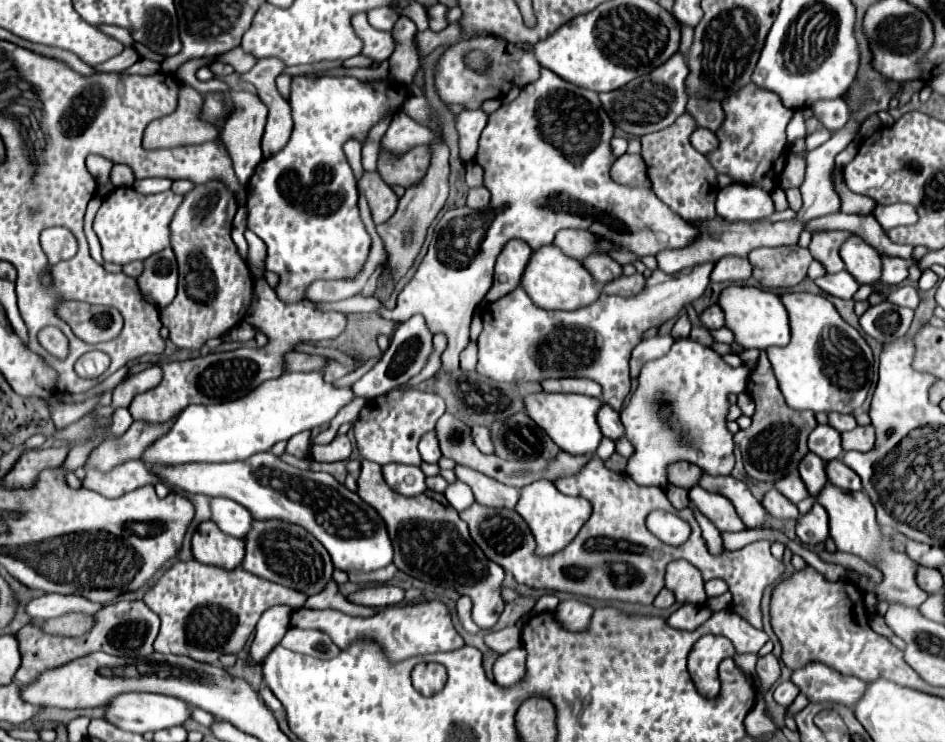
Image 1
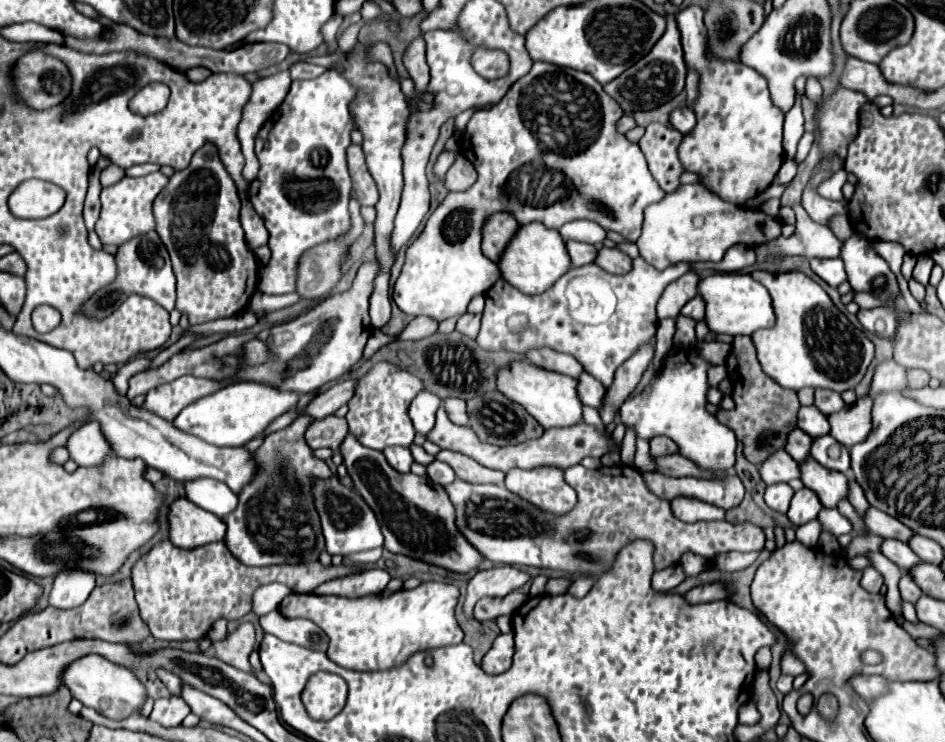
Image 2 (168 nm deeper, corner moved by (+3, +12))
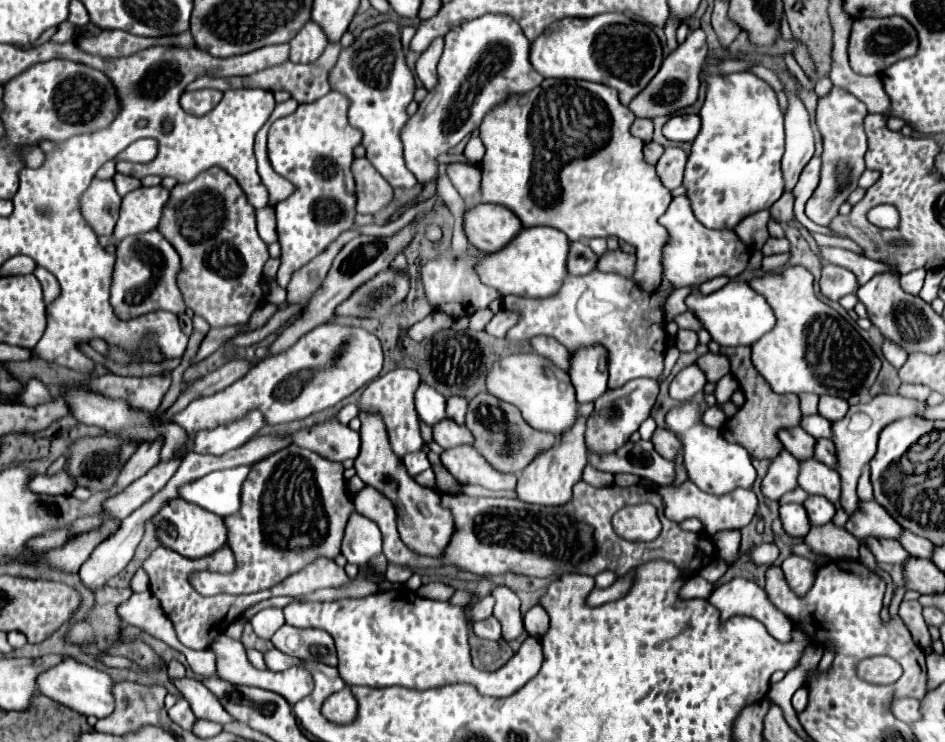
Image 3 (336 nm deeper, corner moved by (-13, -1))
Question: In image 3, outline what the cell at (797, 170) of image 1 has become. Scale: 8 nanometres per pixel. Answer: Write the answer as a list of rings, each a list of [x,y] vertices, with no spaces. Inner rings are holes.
[[[786,192],[780,196],[780,200],[774,202],[774,206],[770,208],[770,218],[780,222],[780,224],[788,224],[794,214],[792,214],[792,204],[794,204],[794,198],[792,198],[792,192]]]

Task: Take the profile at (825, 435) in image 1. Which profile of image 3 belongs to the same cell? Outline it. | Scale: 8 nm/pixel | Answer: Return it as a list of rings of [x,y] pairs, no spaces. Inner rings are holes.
[[[812,414],[812,416],[802,416],[800,426],[814,438],[832,438],[832,428],[830,422],[826,418],[822,418],[820,414]]]

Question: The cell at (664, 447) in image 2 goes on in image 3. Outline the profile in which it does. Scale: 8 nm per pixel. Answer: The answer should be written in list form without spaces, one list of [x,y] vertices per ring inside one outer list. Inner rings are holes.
[[[658,428],[652,434],[652,444],[656,446],[656,452],[666,460],[674,460],[680,448],[680,440],[666,428]]]

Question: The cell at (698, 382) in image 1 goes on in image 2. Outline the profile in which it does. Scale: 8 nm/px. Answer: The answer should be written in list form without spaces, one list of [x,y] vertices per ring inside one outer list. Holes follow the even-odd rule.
[[[672,345],[672,349],[662,359],[660,367],[654,371],[650,385],[644,391],[630,395],[620,407],[622,423],[626,429],[634,429],[636,439],[650,441],[652,437],[666,435],[678,447],[680,455],[690,457],[702,469],[732,469],[736,461],[736,437],[732,429],[716,421],[708,413],[708,369],[712,367],[696,347]]]

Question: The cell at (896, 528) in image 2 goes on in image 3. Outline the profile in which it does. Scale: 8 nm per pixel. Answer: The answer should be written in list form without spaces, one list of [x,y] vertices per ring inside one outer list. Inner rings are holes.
[[[860,500],[860,510],[848,518],[844,526],[850,534],[854,534],[858,540],[866,536],[876,536],[876,538],[898,538],[902,528],[898,522],[874,500],[862,502]]]

